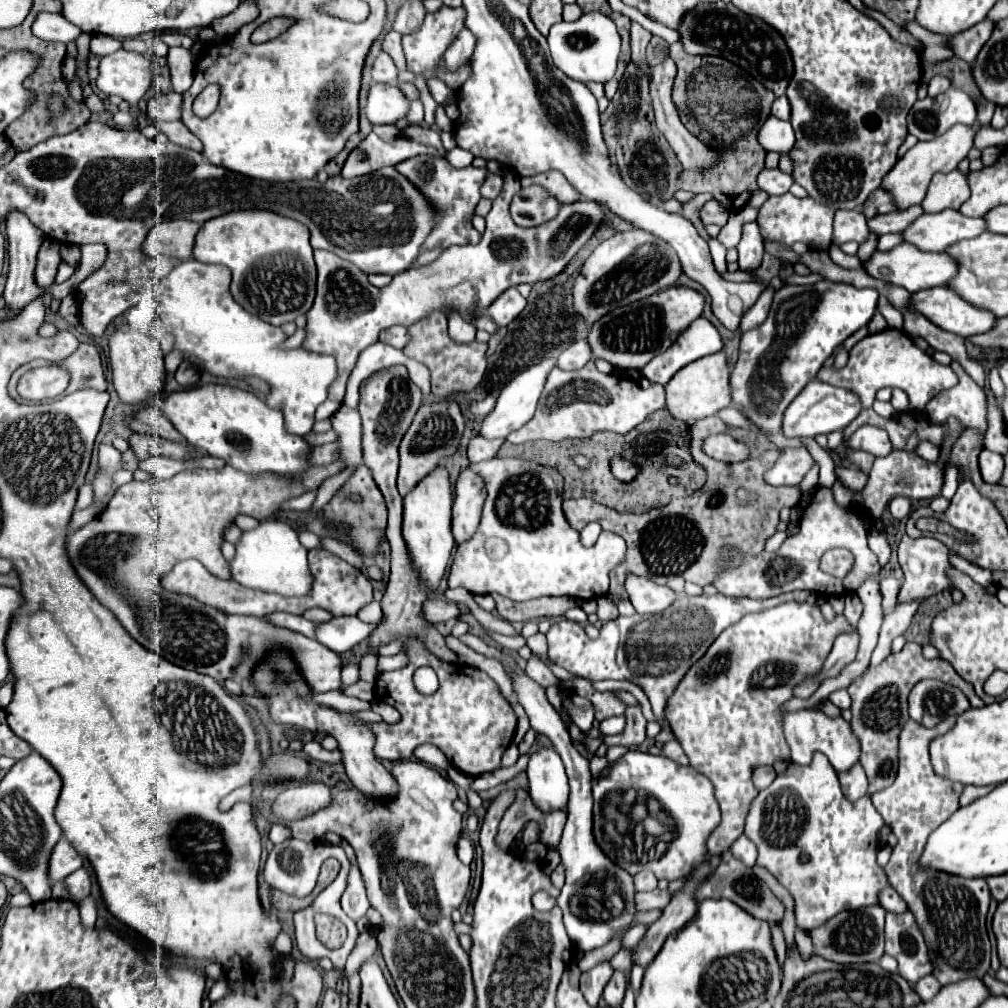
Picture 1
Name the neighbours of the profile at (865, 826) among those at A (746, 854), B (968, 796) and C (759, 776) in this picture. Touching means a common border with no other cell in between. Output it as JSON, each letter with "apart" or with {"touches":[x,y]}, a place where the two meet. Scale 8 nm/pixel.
{"A":{"touches":[754,844]},"B":"apart","C":{"touches":[770,783]}}

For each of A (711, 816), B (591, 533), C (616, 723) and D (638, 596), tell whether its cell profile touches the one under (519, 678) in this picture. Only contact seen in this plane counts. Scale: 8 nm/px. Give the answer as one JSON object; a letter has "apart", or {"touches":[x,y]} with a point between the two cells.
{"A":{"touches":[597,842]},"B":"apart","C":"apart","D":"apart"}

